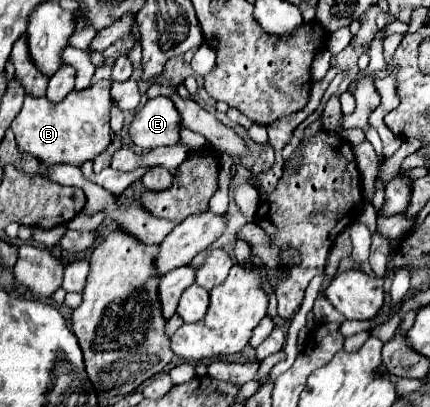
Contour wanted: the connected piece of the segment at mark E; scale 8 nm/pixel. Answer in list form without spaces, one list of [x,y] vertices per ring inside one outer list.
[[[149,99],[129,125],[129,135],[137,147],[151,151],[161,145],[177,145],[181,117],[171,99]]]

